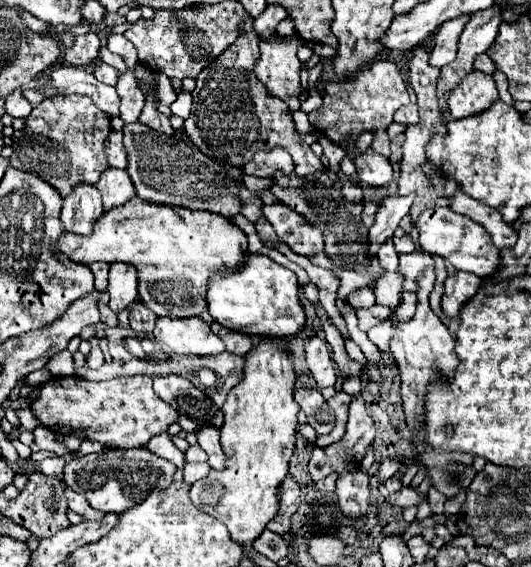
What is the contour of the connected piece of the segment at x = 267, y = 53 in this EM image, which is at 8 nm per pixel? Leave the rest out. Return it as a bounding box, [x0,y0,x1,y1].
[256,36,302,110]

